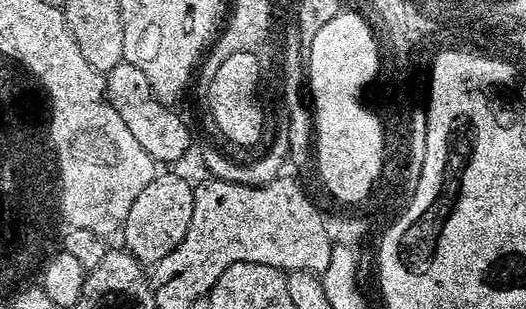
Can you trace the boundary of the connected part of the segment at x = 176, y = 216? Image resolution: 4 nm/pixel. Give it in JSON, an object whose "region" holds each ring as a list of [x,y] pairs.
{"region":[[[156,172],[145,191],[133,199],[133,207],[123,220],[121,234],[126,252],[133,254],[147,267],[154,267],[161,259],[165,259],[165,255],[169,255],[169,251],[173,251],[177,243],[185,239],[185,231],[189,231],[189,219],[193,219],[194,194],[192,182],[187,182],[181,174]]]}

